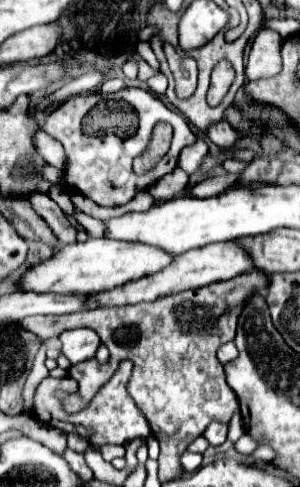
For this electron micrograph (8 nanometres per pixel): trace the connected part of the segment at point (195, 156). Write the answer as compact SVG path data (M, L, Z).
M203 142L195 144L195 148L183 148L183 150L181 150L181 156L179 156L179 166L181 166L187 174L193 174L207 152L209 152L209 150L207 150L207 146L203 146Z

